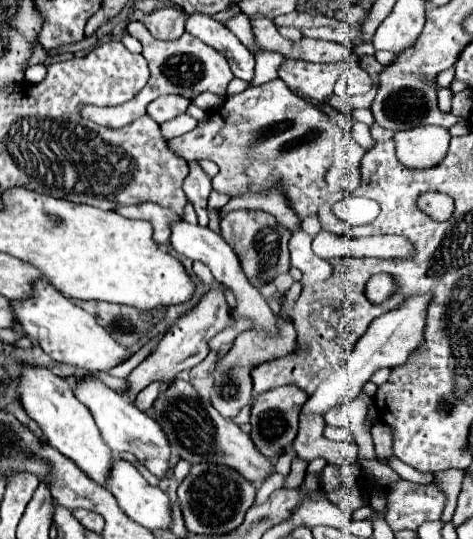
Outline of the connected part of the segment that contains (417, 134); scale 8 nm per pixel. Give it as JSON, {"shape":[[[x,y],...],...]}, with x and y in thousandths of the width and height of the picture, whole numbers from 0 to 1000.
{"shape":[[[875,236],[833,250],[837,291],[867,314],[926,306],[947,280],[951,247],[939,236]]]}

